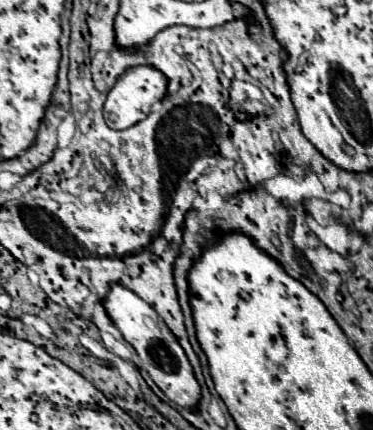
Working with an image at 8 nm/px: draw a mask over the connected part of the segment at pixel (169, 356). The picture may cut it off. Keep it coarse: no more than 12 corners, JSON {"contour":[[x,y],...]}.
{"contour":[[111,285],[105,311],[155,385],[195,411],[201,385],[153,307]]}

